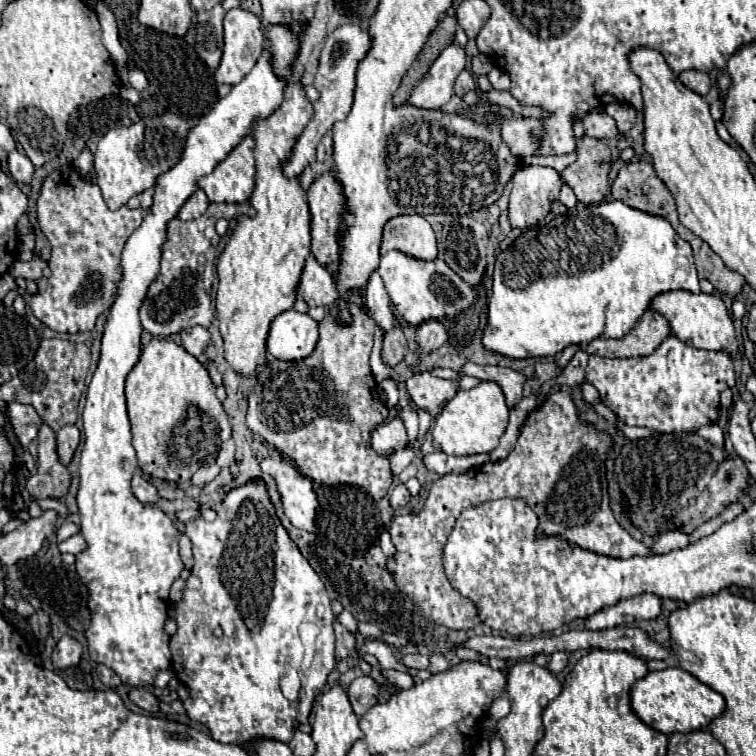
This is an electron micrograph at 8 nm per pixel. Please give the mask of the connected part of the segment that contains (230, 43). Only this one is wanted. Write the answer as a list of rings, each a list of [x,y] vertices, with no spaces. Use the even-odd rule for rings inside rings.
[[[233,8],[225,14],[225,48],[215,72],[217,84],[237,84],[263,52],[261,18],[253,12]]]

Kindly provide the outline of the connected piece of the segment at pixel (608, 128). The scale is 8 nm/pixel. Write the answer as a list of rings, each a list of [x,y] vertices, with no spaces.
[[[589,112],[585,114],[582,120],[585,128],[585,134],[591,138],[599,138],[599,140],[611,140],[619,136],[617,124],[611,116],[607,114],[599,114],[599,112]]]

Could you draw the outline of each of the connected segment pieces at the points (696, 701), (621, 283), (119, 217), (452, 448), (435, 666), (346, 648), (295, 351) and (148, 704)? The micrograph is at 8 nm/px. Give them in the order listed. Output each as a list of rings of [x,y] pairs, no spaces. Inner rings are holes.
[[[667,668],[659,672],[649,672],[631,688],[631,706],[635,714],[651,728],[663,734],[675,732],[695,732],[707,730],[711,720],[725,712],[725,700],[719,692],[699,682],[695,676],[683,668]]]
[[[619,200],[589,208],[577,204],[573,214],[569,210],[569,216],[557,216],[525,230],[495,260],[489,324],[483,332],[483,346],[511,358],[533,358],[555,356],[571,344],[589,344],[595,338],[627,336],[657,294],[669,290],[701,292],[691,244],[679,236],[675,240],[675,236],[677,232],[667,218],[635,210]]]
[[[75,168],[53,172],[45,178],[37,200],[37,226],[51,244],[51,278],[43,294],[31,300],[33,314],[57,332],[87,332],[93,330],[101,312],[115,298],[115,278],[119,278],[119,254],[123,242],[143,222],[147,210],[119,208],[111,212],[101,196],[99,186],[85,182]]]
[[[481,382],[479,386],[467,392],[459,390],[455,398],[449,400],[445,410],[435,418],[435,426],[431,432],[433,446],[453,456],[489,454],[491,450],[497,448],[499,438],[507,428],[507,418],[509,418],[509,410],[503,392],[495,382]]]
[[[429,654],[429,672],[431,674],[437,674],[437,672],[443,672],[443,670],[447,670],[449,668],[449,662],[445,660],[445,656],[441,656],[441,654]]]
[[[335,622],[335,636],[337,636],[337,648],[335,648],[335,658],[341,660],[341,658],[347,658],[349,652],[355,650],[357,646],[357,640],[355,640],[355,634],[351,634],[341,622]]]
[[[295,310],[279,314],[269,330],[267,350],[277,360],[295,362],[307,358],[319,340],[319,324],[309,316]]]
[[[131,688],[131,692],[129,692],[129,700],[131,700],[133,704],[137,704],[139,708],[147,710],[147,712],[159,712],[157,698],[155,698],[151,692],[143,690],[143,688]]]

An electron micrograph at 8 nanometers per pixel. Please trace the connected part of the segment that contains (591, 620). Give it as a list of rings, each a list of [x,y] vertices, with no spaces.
[[[639,594],[603,608],[585,620],[587,630],[605,630],[633,624],[639,620],[653,620],[661,614],[661,598],[655,594]]]

